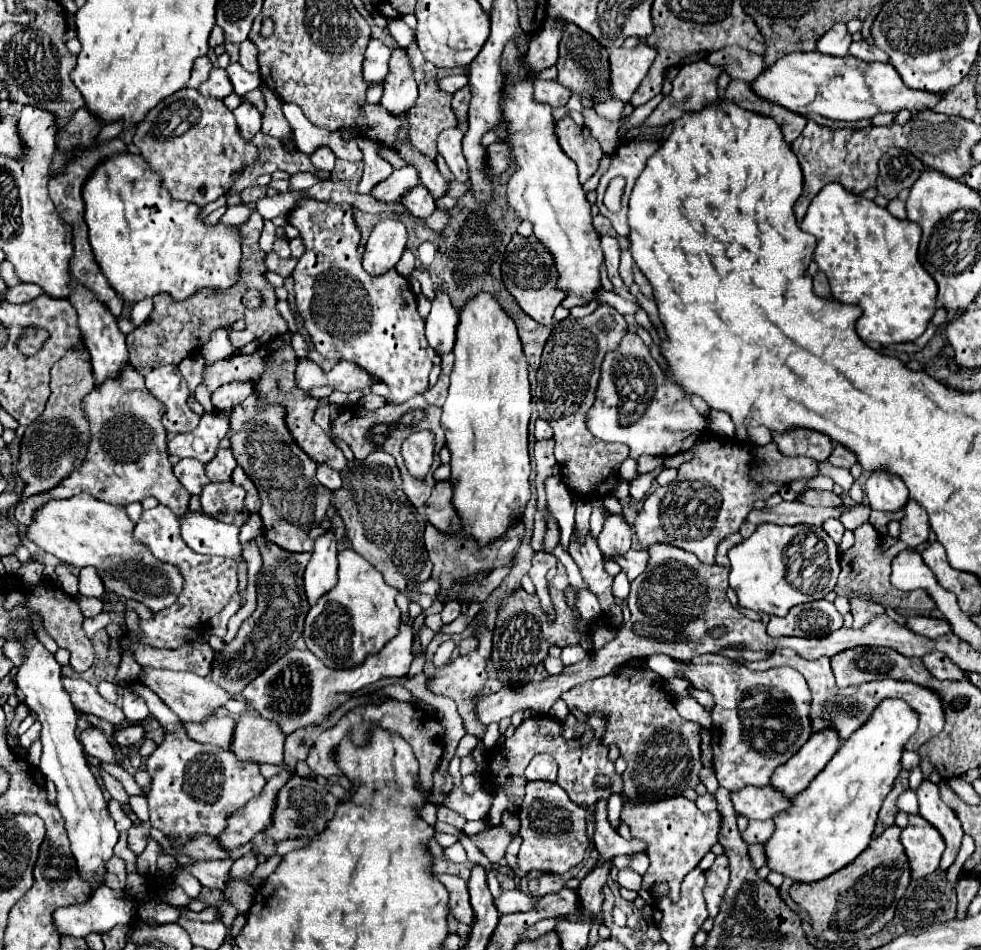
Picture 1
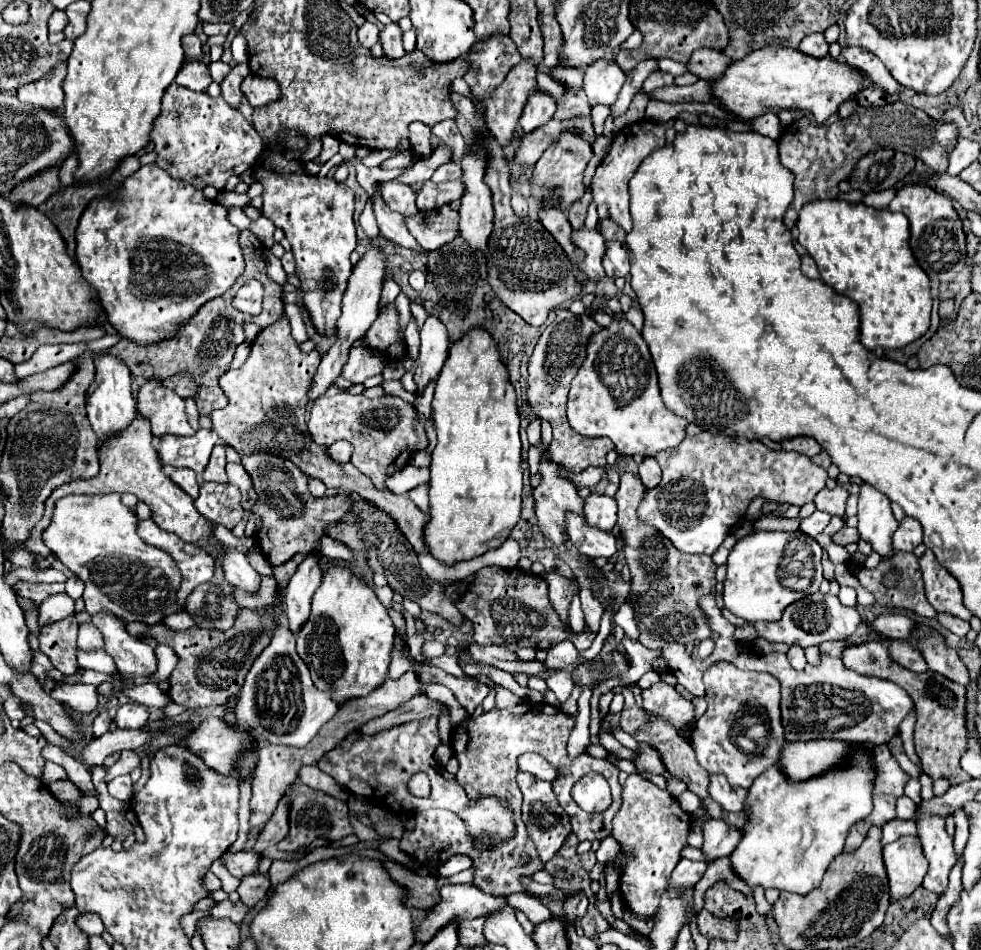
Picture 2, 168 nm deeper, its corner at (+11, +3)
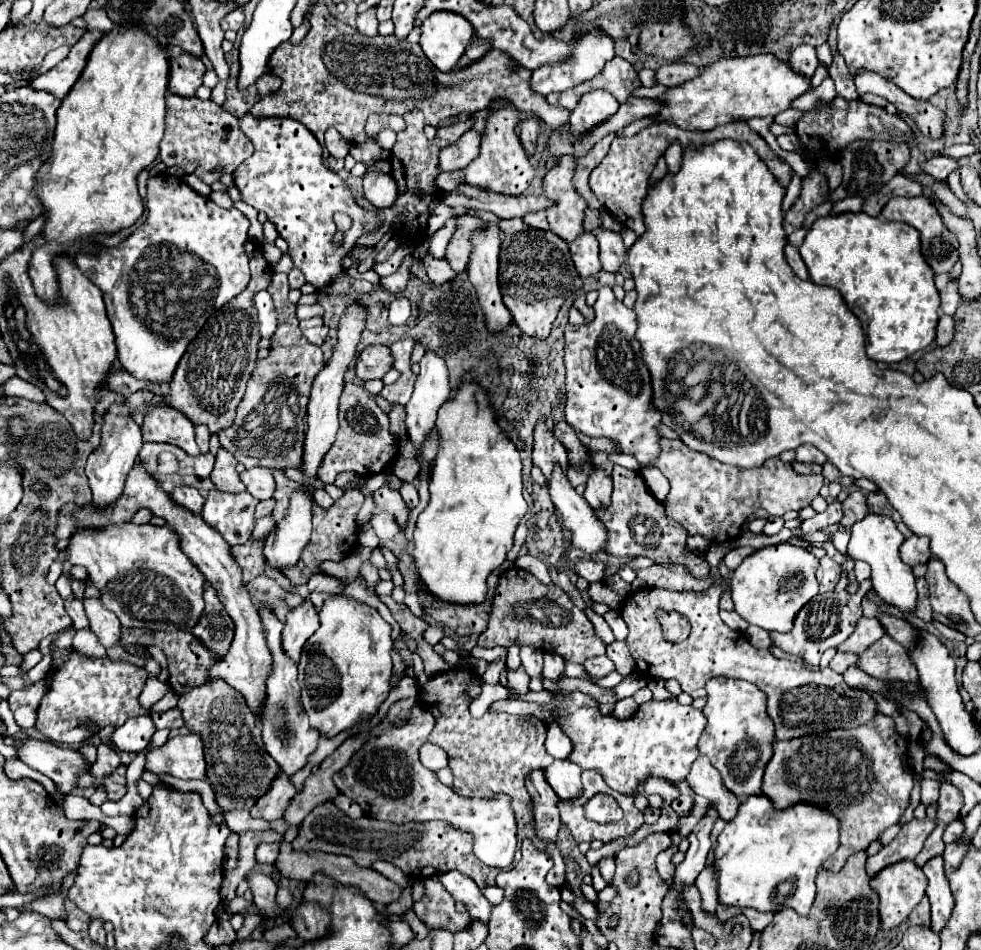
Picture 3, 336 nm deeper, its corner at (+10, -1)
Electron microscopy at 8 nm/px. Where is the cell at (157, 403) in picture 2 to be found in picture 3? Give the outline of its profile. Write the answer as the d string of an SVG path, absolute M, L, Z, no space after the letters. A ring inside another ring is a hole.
M168 404L150 408L142 422L142 436L146 442L168 442L180 446L192 456L200 452L194 440L192 420Z

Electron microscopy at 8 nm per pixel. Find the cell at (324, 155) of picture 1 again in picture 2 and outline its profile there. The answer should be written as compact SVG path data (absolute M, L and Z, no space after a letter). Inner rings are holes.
M329 134L327 136L323 136L323 150L321 150L321 154L319 154L319 160L321 162L327 162L331 156L335 156L337 152L339 152L339 140L337 138L331 138Z

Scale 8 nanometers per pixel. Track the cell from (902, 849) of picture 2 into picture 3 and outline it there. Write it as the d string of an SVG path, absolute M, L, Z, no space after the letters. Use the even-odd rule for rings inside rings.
M900 860L882 868L872 886L880 894L880 920L882 928L894 928L908 918L912 908L924 898L928 880L918 864L912 860Z

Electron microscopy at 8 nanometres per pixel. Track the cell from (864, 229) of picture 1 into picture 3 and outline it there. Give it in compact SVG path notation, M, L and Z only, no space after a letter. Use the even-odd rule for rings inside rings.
M842 212L836 216L818 218L800 246L800 256L808 266L810 278L816 284L836 288L850 310L866 324L866 352L876 362L900 362L916 350L926 348L936 336L940 296L934 286L934 274L928 270L920 254L920 234L906 222L886 222L872 218L866 212Z

